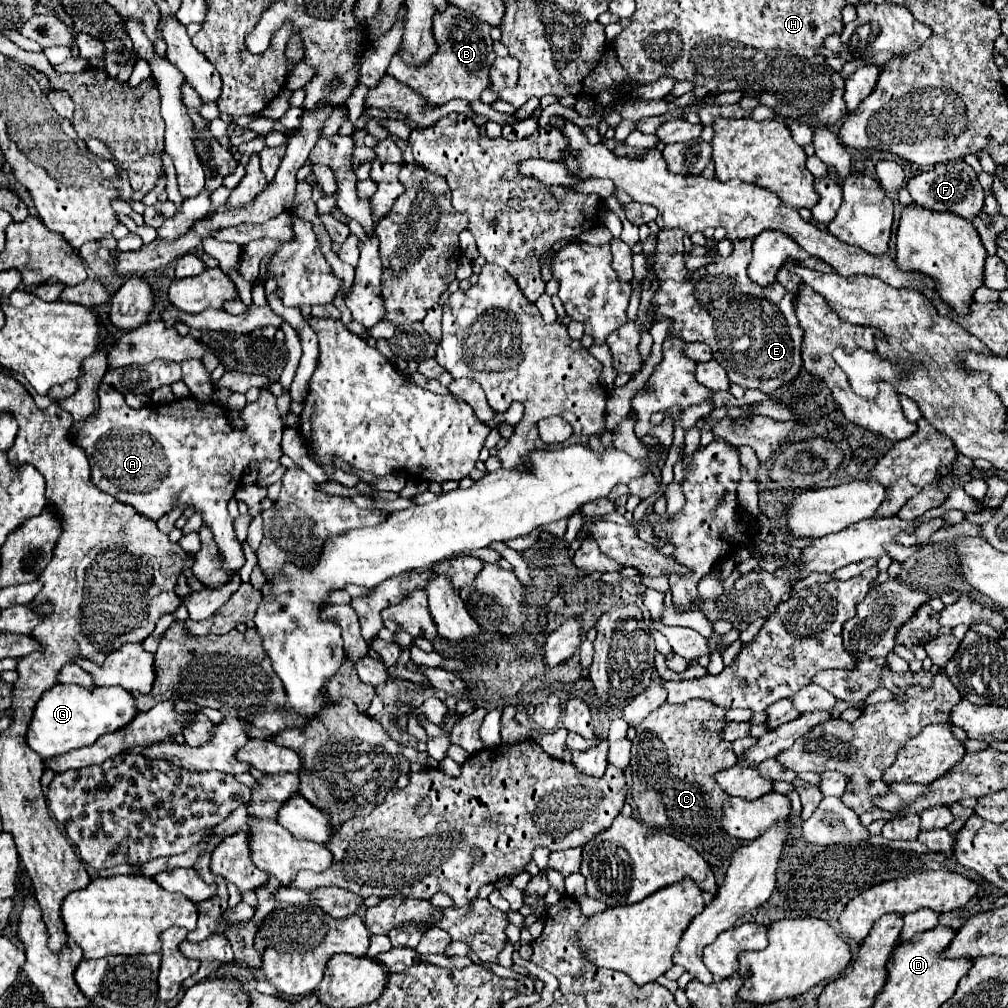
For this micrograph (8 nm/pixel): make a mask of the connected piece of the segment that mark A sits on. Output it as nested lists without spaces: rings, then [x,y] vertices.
[[[102,383],[98,387],[98,401],[100,407],[96,413],[92,413],[86,421],[74,425],[70,429],[70,439],[80,445],[90,461],[90,481],[104,493],[114,495],[120,503],[134,507],[140,515],[144,515],[150,521],[158,521],[162,515],[172,511],[176,505],[180,507],[194,507],[202,513],[202,521],[210,527],[214,535],[214,543],[218,545],[218,555],[222,557],[222,569],[230,575],[236,575],[246,559],[240,547],[240,541],[234,535],[232,529],[232,517],[226,511],[228,501],[234,497],[236,489],[242,485],[242,473],[248,467],[250,461],[262,461],[272,459],[278,461],[282,457],[280,441],[282,441],[282,421],[276,407],[276,397],[262,389],[256,403],[250,403],[242,409],[242,419],[246,421],[246,431],[238,431],[230,425],[228,415],[222,407],[214,403],[200,403],[192,397],[178,399],[172,403],[160,403],[160,405],[146,405],[142,409],[132,409],[126,405],[124,395],[112,389],[110,385]]]

